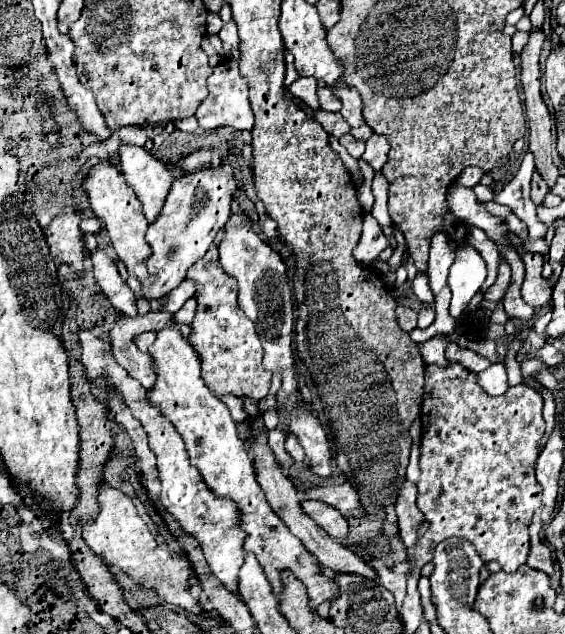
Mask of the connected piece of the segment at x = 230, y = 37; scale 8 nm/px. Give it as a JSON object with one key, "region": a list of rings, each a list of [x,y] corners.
{"region":[[[231,21],[231,23],[225,23],[221,33],[219,33],[221,41],[223,41],[223,49],[225,49],[225,55],[229,59],[235,59],[239,61],[239,35],[237,35],[237,25]]]}

